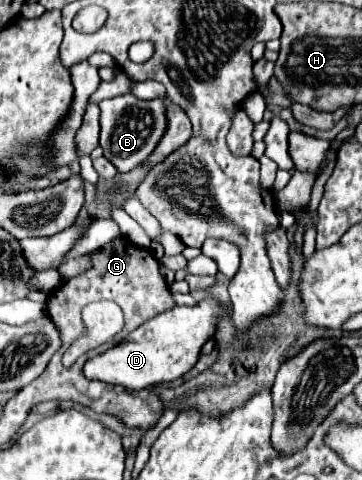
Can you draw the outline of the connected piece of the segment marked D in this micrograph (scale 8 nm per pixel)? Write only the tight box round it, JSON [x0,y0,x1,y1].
[83,299,219,391]

